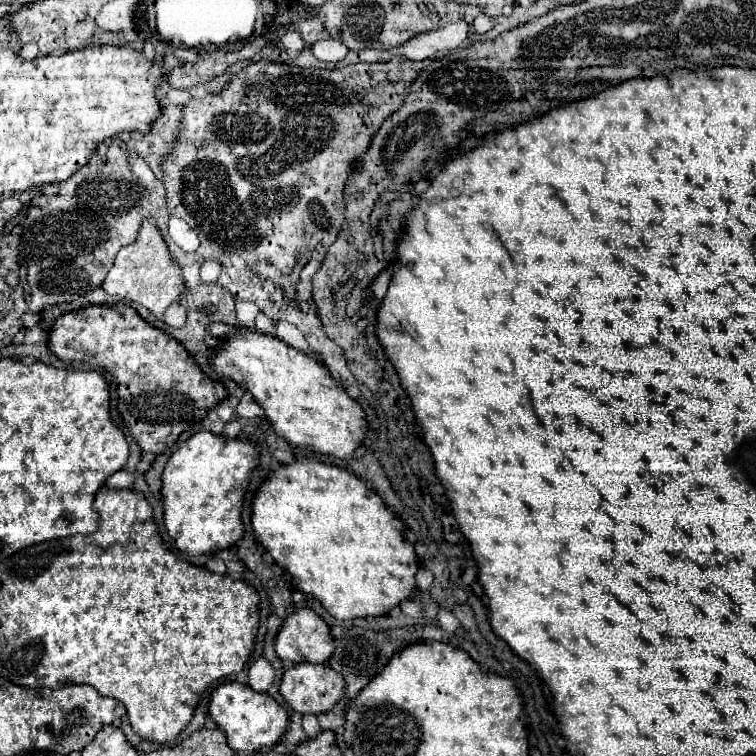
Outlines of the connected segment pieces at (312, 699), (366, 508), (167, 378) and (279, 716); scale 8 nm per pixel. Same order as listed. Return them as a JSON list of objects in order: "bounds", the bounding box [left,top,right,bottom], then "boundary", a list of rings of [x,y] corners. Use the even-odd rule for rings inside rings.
[{"bounds":[280,663,344,713],"boundary":[[[296,663],[284,669],[280,695],[298,713],[330,711],[344,695],[344,679],[326,663]]]},{"bounds":[252,461,418,621],"boundary":[[[298,461],[298,463],[288,463],[288,465],[282,465],[276,473],[272,473],[258,489],[254,501],[252,501],[252,529],[254,529],[254,537],[258,539],[258,543],[274,557],[274,561],[286,569],[292,577],[294,577],[294,583],[296,583],[296,589],[318,599],[324,609],[336,617],[336,619],[342,619],[342,621],[348,621],[348,619],[356,619],[356,617],[368,617],[368,615],[384,615],[388,613],[392,607],[396,607],[402,599],[408,599],[412,595],[412,591],[416,589],[416,581],[414,581],[414,575],[418,571],[418,559],[416,559],[416,553],[414,553],[414,547],[412,543],[404,541],[402,537],[402,521],[388,511],[388,507],[384,505],[384,501],[366,487],[364,481],[360,481],[354,473],[342,469],[342,467],[336,467],[336,465],[326,465],[326,463],[318,463],[318,461]]]},{"bounds":[48,303,226,455],"boundary":[[[116,303],[112,307],[90,305],[84,309],[60,315],[54,321],[54,327],[50,331],[48,347],[64,363],[72,363],[72,361],[90,363],[92,367],[102,367],[104,371],[110,373],[110,377],[116,381],[118,413],[124,421],[124,427],[130,431],[130,435],[136,439],[142,451],[150,451],[154,455],[160,455],[170,445],[174,445],[174,441],[178,439],[182,431],[190,429],[194,423],[204,419],[206,413],[226,397],[226,389],[218,381],[214,383],[210,377],[206,377],[176,339],[172,339],[164,331],[146,323],[136,313],[136,309],[124,303]]]},{"bounds":[208,683,288,753],"boundary":[[[242,683],[218,685],[210,693],[208,713],[216,721],[216,725],[226,733],[228,747],[232,751],[246,751],[246,753],[270,751],[284,735],[288,725],[288,713],[284,707],[280,707],[270,695],[252,691],[248,685]]]}]

